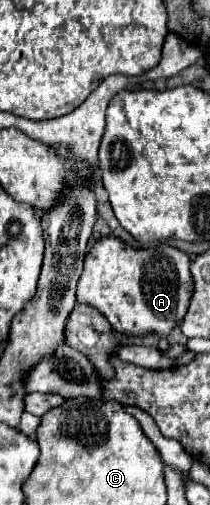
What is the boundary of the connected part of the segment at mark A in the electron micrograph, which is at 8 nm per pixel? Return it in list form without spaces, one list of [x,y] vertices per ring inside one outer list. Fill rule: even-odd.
[[[115,236],[101,238],[85,258],[85,270],[77,284],[77,302],[85,302],[101,310],[101,314],[109,320],[115,332],[125,336],[145,336],[159,334],[167,336],[179,322],[185,318],[189,310],[189,298],[193,296],[193,276],[191,276],[191,260],[185,252],[169,246],[169,244],[151,244],[149,248],[131,248]]]

